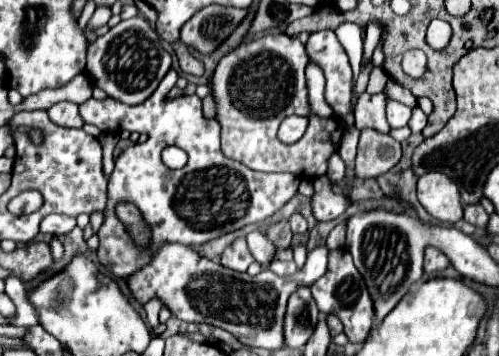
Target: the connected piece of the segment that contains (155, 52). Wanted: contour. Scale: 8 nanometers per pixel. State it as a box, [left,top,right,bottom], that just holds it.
[86,17,172,105]

